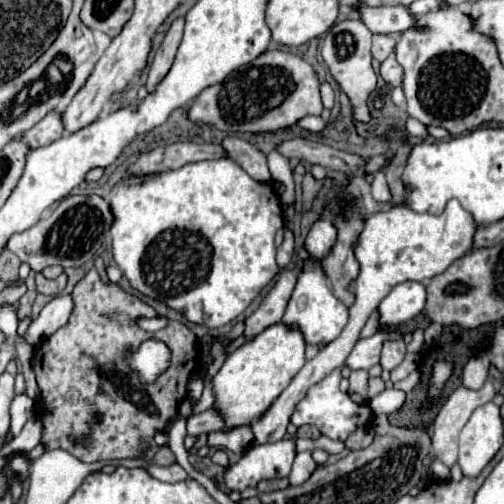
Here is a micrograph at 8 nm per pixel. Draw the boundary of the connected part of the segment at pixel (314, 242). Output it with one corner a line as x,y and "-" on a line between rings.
322,211
320,219
314,223
314,227
310,229
308,237
306,237
306,249
312,257
316,259
322,259
326,257
326,253
330,251
332,243
336,239
336,229
332,227
330,223
330,213
328,211

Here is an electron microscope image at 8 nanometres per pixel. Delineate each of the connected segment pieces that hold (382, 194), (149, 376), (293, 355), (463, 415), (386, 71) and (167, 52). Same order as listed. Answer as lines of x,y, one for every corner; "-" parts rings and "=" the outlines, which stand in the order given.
380,169
376,175
374,175
374,181
372,181
372,197
376,201
382,201
382,203
388,203
392,201
392,193
388,189
388,183
384,179
384,171
=
144,341
138,351
128,355
128,363
144,383
152,383
170,363
170,351
162,341
=
282,323
268,327
252,341
238,347
220,371
216,373
214,385
214,409
226,417
224,429
234,429
242,425
250,425
254,419
264,415
264,411
272,405
272,401
288,387
292,377
302,369
306,363
304,359
304,337
296,327
286,327
=
486,381
486,385
478,391
458,387
440,407
432,425
432,431
434,431
432,445
434,445
436,459
440,459
446,467
452,467
458,459
460,429
466,425
474,409
492,401
494,395
496,391
492,387
492,381
=
390,55
390,57
382,63
380,75
382,75
384,81
388,81
392,87
396,87
396,85
402,83
402,67
398,65
398,61
396,61
394,55
=
176,19
170,25
170,29
168,29
160,49
156,51
156,57
154,57
152,65
150,65
148,81
146,81
148,93
154,93
158,81
162,81
162,77
166,77
166,73
170,71
170,67
174,63
174,57
176,57
176,51
178,51
180,41
182,41
182,31
184,31
184,19

